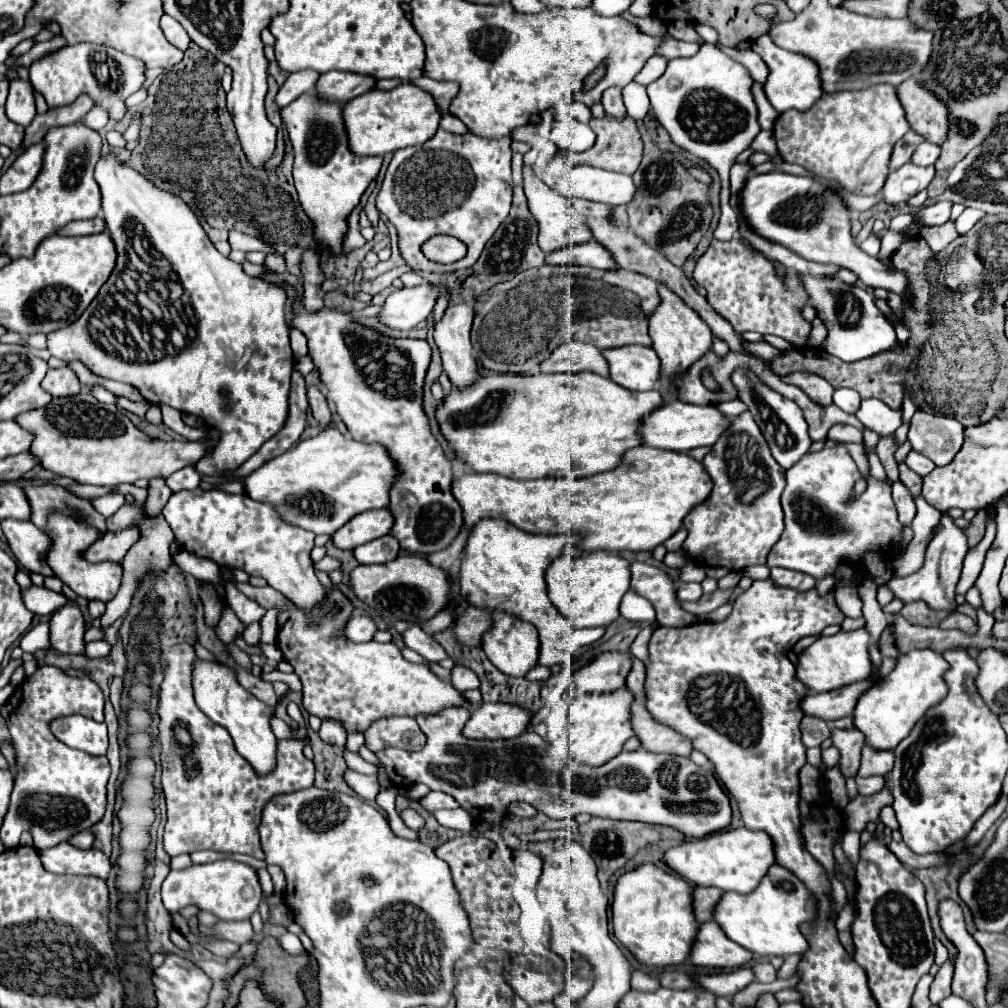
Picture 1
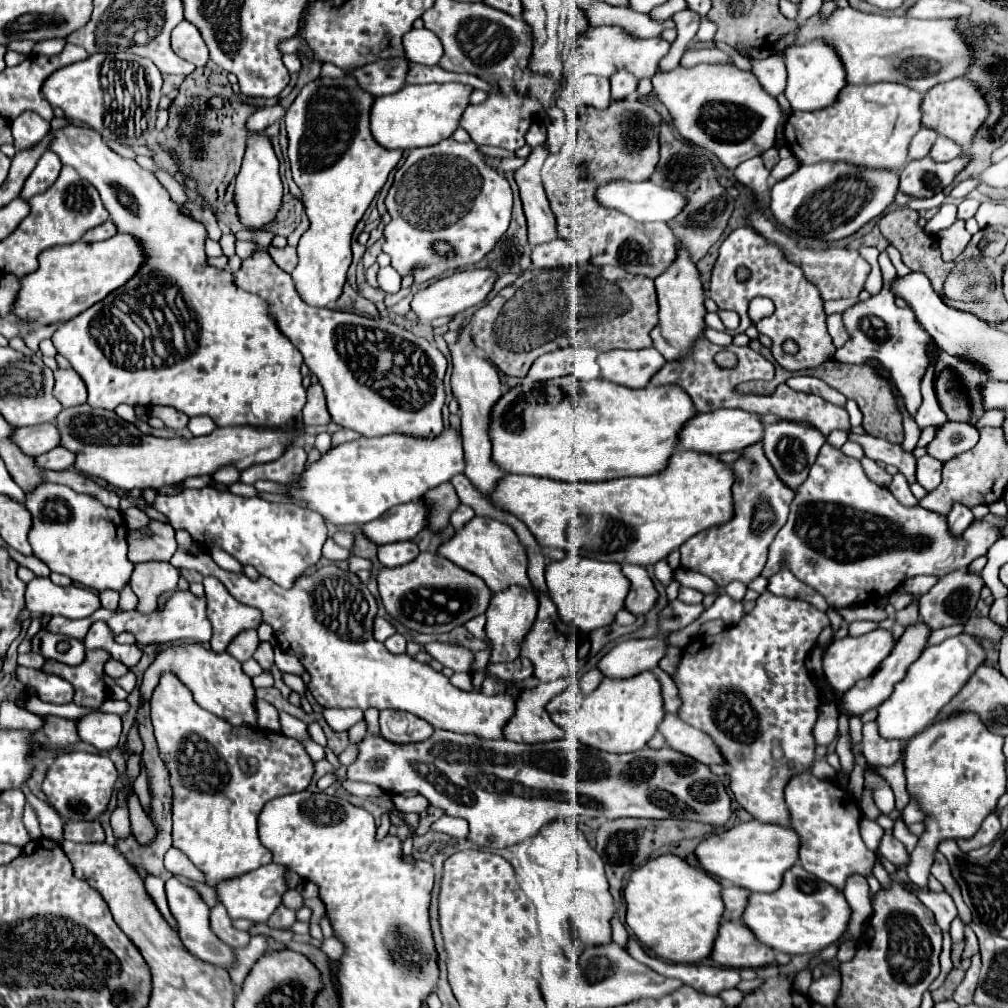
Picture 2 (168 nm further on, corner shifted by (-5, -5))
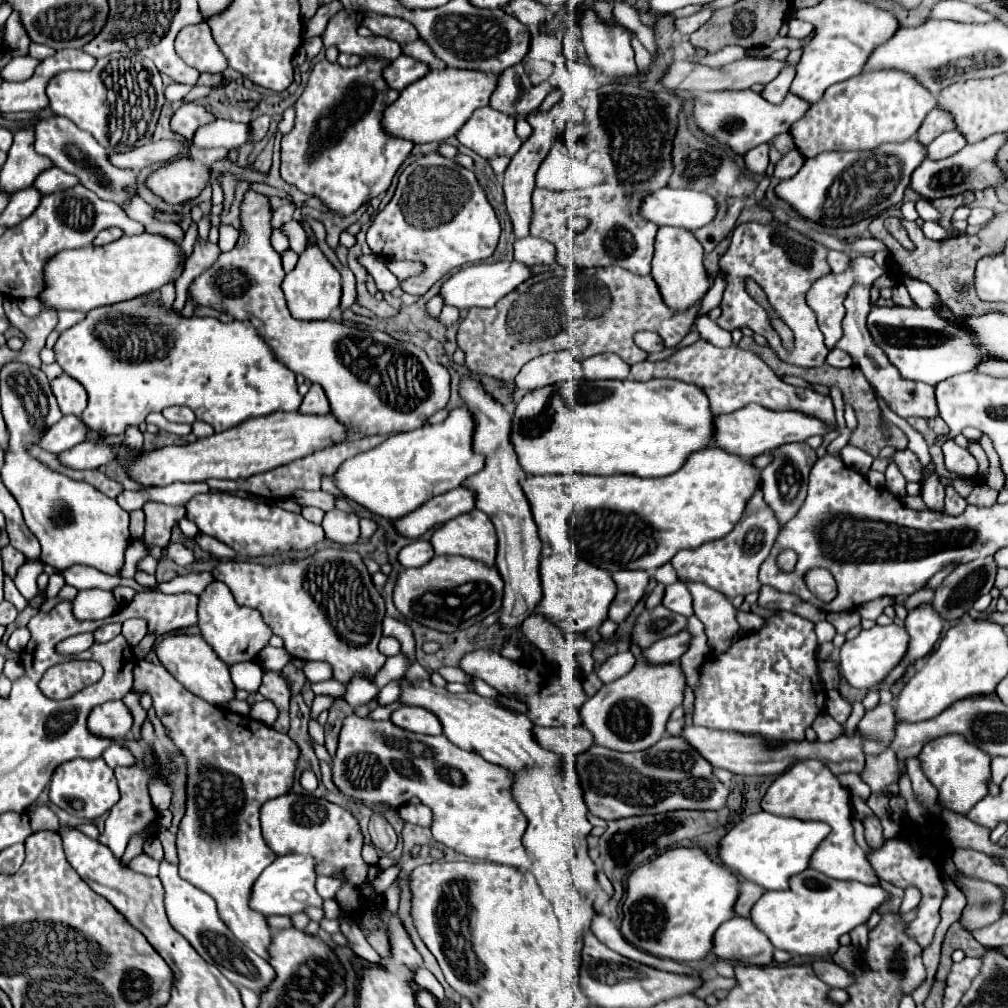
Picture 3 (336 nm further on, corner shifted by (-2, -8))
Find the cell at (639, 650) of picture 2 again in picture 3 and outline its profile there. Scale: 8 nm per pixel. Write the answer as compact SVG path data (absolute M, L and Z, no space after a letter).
M686 630L662 638L658 642L654 642L650 648L642 650L642 656L648 656L648 660L652 660L652 664L668 664L668 662L678 662L680 656L686 652L690 642L690 634Z

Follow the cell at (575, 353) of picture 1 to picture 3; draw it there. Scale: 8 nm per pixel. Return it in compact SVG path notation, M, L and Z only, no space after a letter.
M560 350L552 354L542 354L524 364L520 374L516 376L516 386L522 390L534 390L556 382L574 382L582 378L582 362L576 360L570 350Z

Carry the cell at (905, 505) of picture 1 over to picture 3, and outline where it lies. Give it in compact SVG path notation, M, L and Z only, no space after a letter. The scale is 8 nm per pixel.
M890 460L890 466L886 468L886 488L896 496L896 498L904 498L906 496L906 480L900 474L900 470L896 468L896 464Z

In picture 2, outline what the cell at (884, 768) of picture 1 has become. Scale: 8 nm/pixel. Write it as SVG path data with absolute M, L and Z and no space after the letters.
M877 721L863 725L863 755L869 765L893 765L901 757L901 741L883 739L877 731Z

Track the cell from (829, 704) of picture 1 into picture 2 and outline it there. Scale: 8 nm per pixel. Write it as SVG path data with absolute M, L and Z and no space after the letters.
M917 621L915 625L907 627L905 633L899 637L895 649L893 649L893 651L889 653L889 657L883 661L883 665L881 665L871 677L867 677L867 679L863 679L863 681L857 681L857 685L853 685L853 687L845 693L845 697L843 697L843 709L845 709L849 715L861 715L861 713L865 713L867 709L879 707L879 705L893 693L895 683L905 677L909 665L919 659L921 651L923 651L925 645L927 645L929 635L931 635L931 627L925 625L923 621Z

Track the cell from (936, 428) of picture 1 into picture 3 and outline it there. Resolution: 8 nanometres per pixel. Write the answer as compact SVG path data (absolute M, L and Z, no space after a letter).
M970 442L970 444L968 444L968 452L978 460L978 464L980 464L980 474L982 474L982 478L986 478L986 476L988 476L988 458L986 458L982 446L980 446L978 442Z

